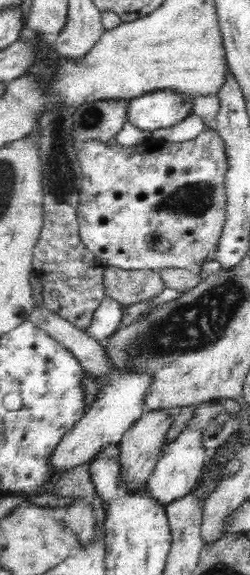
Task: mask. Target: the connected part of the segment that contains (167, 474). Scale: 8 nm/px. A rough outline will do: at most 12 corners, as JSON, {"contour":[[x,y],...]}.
{"contour":[[199,405],[157,461],[146,488],[167,508],[193,492],[202,431],[224,408]]}

